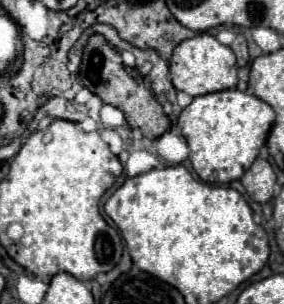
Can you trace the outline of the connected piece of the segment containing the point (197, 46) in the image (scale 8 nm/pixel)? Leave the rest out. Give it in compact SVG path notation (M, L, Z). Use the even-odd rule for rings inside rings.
M199 33L191 39L185 39L179 43L169 59L169 71L171 71L171 81L177 91L185 91L191 97L223 91L223 89L233 89L237 87L237 63L235 55L227 45L221 45L213 35L209 33Z

